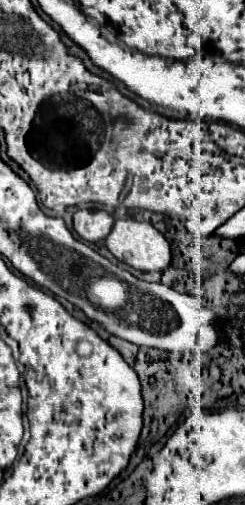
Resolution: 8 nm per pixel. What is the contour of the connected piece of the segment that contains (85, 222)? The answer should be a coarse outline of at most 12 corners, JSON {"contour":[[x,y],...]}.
{"contour":[[78,209],[74,229],[84,241],[102,241],[112,231],[108,211]]}

